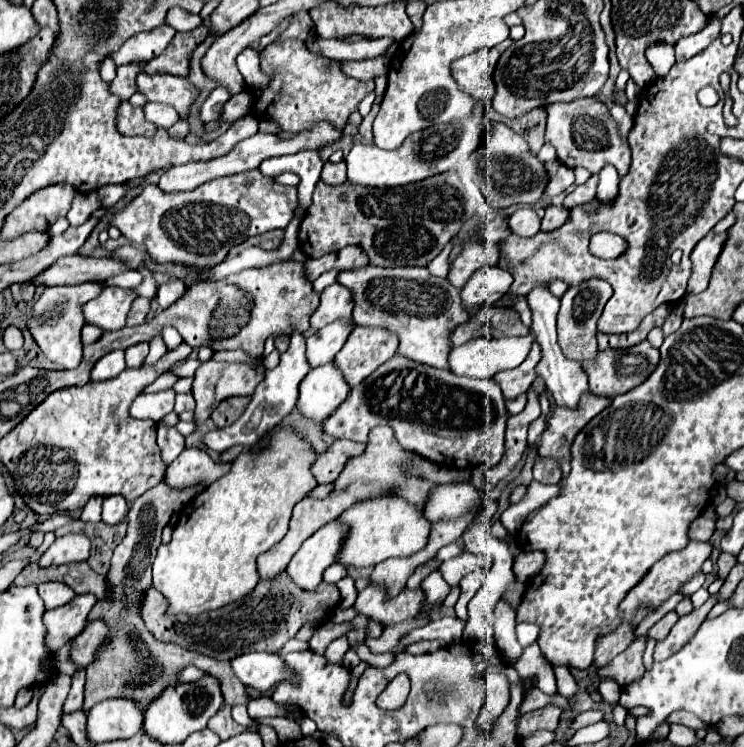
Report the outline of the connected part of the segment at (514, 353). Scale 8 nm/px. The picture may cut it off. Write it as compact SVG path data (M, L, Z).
M529 332L527 336L511 336L511 338L477 338L477 340L469 340L459 348L453 348L449 352L449 370L457 376L469 376L469 378L493 378L497 372L501 370L509 370L519 366L531 346L535 342L533 332Z

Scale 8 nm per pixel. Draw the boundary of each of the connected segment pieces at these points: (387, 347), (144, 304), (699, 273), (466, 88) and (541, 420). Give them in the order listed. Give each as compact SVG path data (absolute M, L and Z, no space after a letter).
M355 326L333 364L341 370L345 382L353 388L373 374L397 350L397 336L379 328Z
M138 296L132 303L131 309L128 313L129 318L127 318L127 326L137 326L137 324L143 324L150 310L151 300Z
M709 234L709 236L705 236L703 240L697 242L697 248L693 248L693 252L691 252L693 272L691 272L685 296L699 294L707 288L713 264L715 264L715 260L717 260L717 256L723 248L725 238L727 238L725 234Z
M507 38L489 50L473 52L465 58L455 60L451 64L451 70L453 70L453 78L457 80L461 90L475 96L477 100L491 100L495 96L495 82L493 82L491 74L497 66L497 60L511 44L513 44L513 40Z
M539 416L537 420L533 420L533 422L529 424L527 436L529 446L532 445L533 442L539 438L539 434L545 430L545 422L547 422L547 416Z

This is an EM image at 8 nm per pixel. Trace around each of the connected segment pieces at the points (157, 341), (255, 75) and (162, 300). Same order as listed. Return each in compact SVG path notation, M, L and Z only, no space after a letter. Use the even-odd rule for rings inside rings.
M161 334L159 336L155 336L151 342L151 352L149 352L149 356L145 358L145 366L149 366L149 364L155 364L165 352L167 352L167 348L165 348L165 342L163 342L163 338L161 338Z
M245 48L239 56L237 56L237 66L239 72L243 74L247 84L253 84L253 88L257 88L257 84L267 84L267 76L263 76L263 72L259 70L259 52L255 48Z
M179 280L161 284L159 286L159 292L157 292L157 302L159 302L161 308L169 308L169 304L177 302L183 296L183 292L185 292L185 286Z

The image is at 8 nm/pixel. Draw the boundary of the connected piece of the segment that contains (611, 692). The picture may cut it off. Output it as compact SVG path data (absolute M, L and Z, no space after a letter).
M602 680L599 683L598 691L600 692L604 700L609 704L615 705L618 703L621 689L614 680Z

